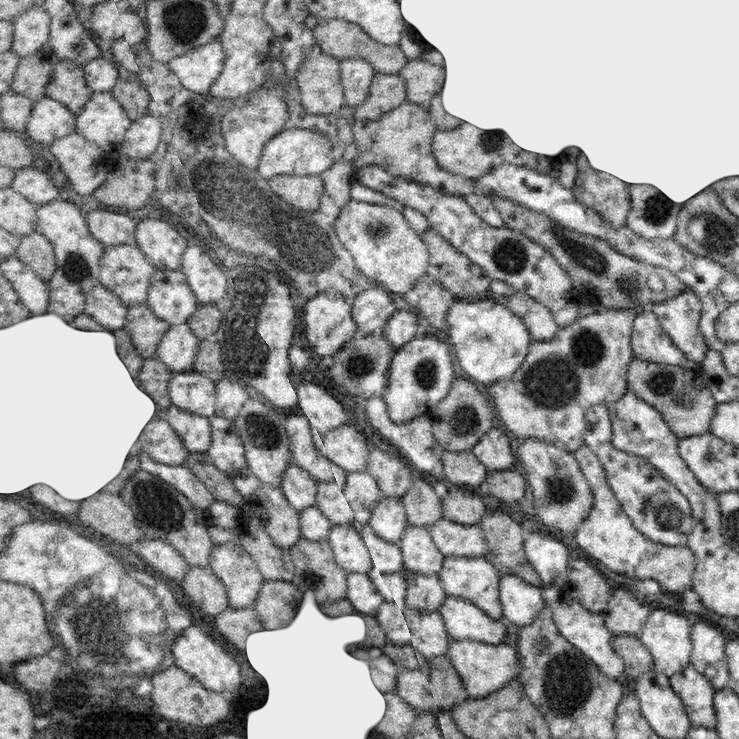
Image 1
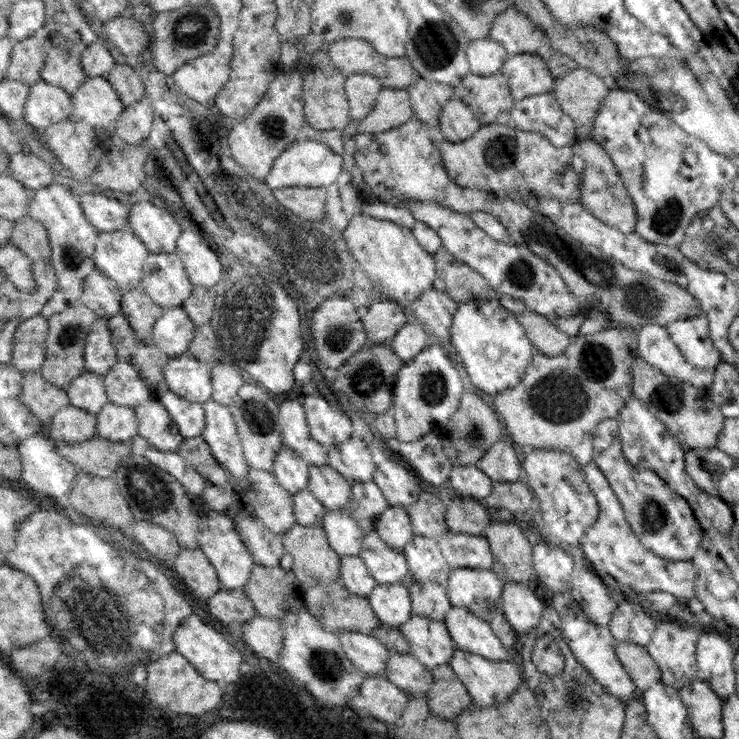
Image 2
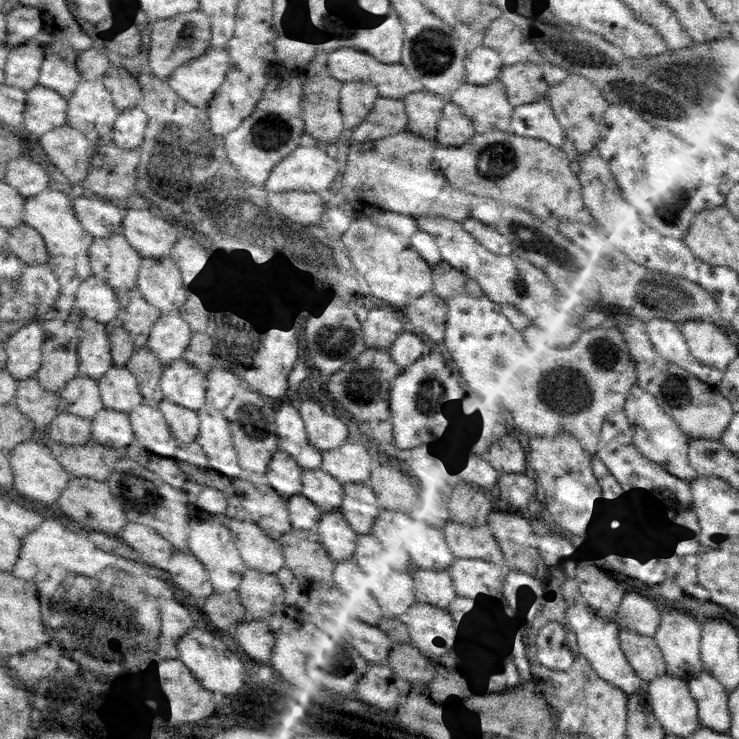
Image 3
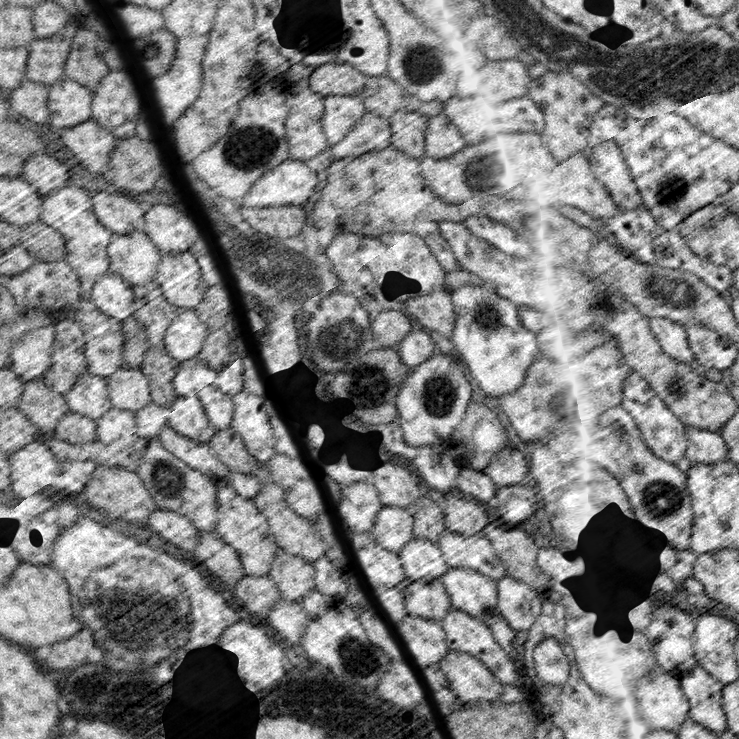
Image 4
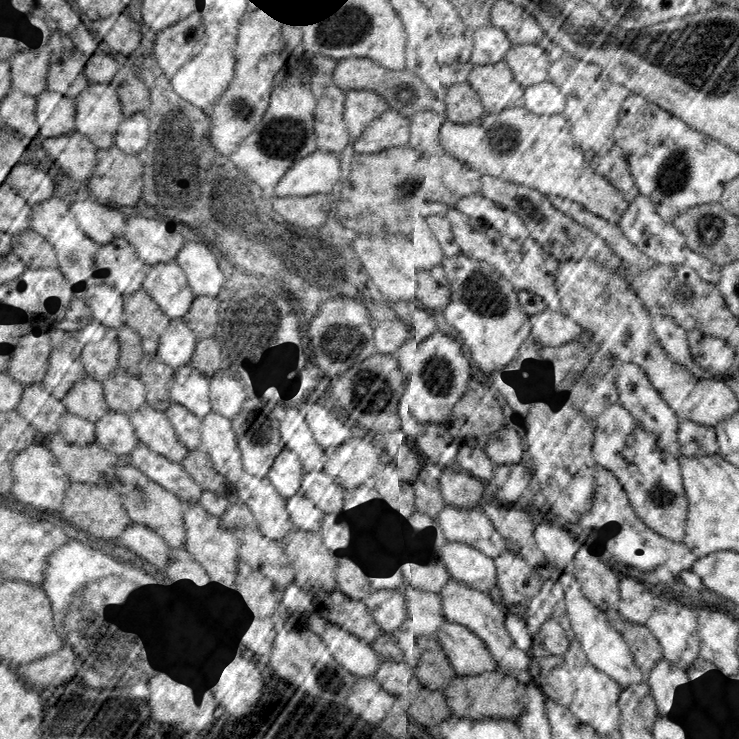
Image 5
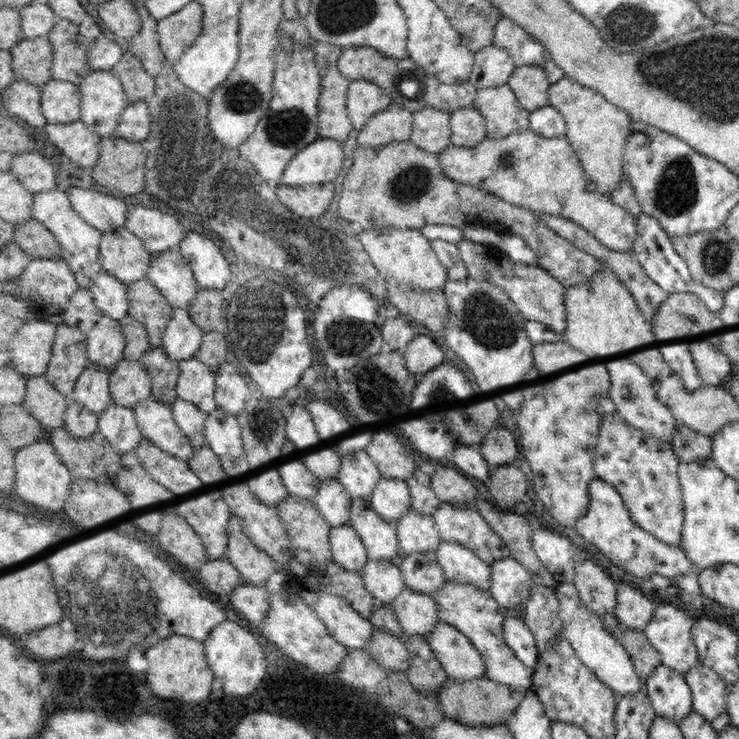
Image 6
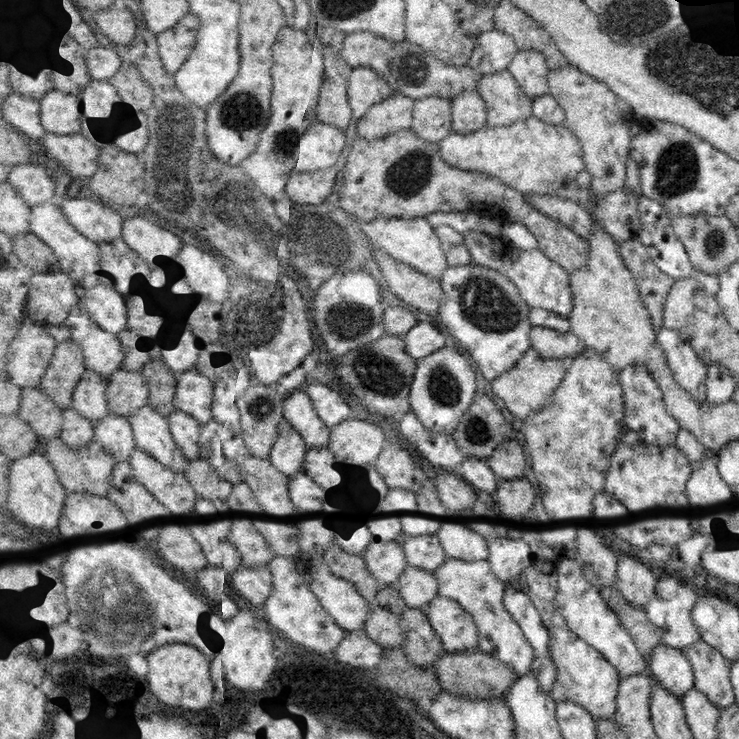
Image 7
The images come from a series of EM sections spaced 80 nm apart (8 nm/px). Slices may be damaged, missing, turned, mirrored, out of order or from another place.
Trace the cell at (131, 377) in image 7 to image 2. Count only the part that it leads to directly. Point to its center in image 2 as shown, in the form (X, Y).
(125, 384)

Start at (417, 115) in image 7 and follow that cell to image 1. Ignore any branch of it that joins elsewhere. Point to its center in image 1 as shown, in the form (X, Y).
(425, 80)

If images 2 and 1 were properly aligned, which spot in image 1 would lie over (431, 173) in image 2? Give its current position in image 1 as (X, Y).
(425, 159)

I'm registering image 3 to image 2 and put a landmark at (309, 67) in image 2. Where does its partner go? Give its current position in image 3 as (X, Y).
(304, 74)

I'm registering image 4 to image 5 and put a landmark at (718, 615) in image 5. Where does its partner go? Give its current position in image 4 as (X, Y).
(717, 619)

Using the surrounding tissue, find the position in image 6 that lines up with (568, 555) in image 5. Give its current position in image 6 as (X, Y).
(565, 563)

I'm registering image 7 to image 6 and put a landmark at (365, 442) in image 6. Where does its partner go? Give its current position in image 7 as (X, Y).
(374, 457)

